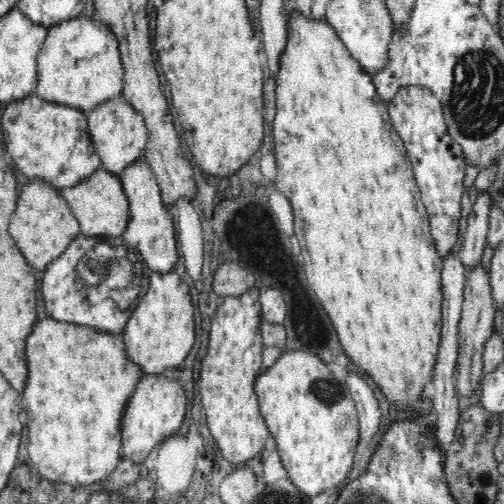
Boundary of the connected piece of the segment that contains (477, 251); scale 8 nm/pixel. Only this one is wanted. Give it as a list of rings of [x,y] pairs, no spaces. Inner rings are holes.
[[[488,191],[477,193],[476,200],[472,205],[472,212],[467,216],[467,230],[463,245],[458,253],[467,271],[478,266],[483,248],[487,244],[490,204],[492,204],[492,200]]]

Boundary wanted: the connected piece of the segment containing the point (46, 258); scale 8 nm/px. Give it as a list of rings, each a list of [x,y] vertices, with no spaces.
[[[28,182],[26,186],[22,186],[16,214],[12,214],[10,230],[18,248],[30,262],[29,265],[35,271],[42,272],[50,262],[64,254],[76,238],[76,234],[81,232],[79,222],[70,210],[66,199],[60,191],[46,182]]]

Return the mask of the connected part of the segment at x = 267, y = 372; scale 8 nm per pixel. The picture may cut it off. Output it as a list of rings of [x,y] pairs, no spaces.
[[[292,350],[282,352],[271,367],[263,368],[254,386],[260,413],[276,441],[288,480],[310,498],[344,482],[352,470],[360,441],[360,425],[351,395],[332,374],[318,355]]]

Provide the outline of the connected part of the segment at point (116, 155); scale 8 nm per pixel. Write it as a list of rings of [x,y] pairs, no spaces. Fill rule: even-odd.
[[[114,98],[85,112],[91,141],[101,160],[101,166],[110,174],[119,177],[128,166],[143,159],[148,129],[140,113],[123,98]]]

